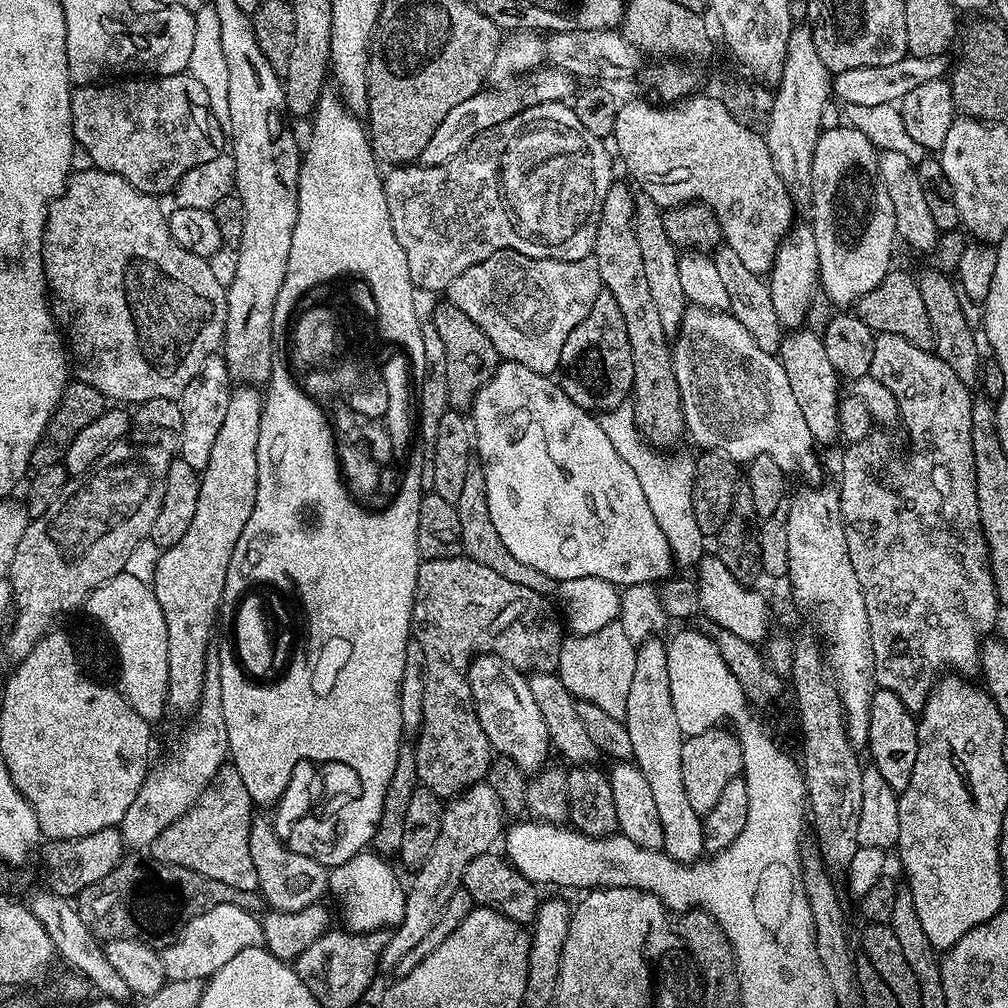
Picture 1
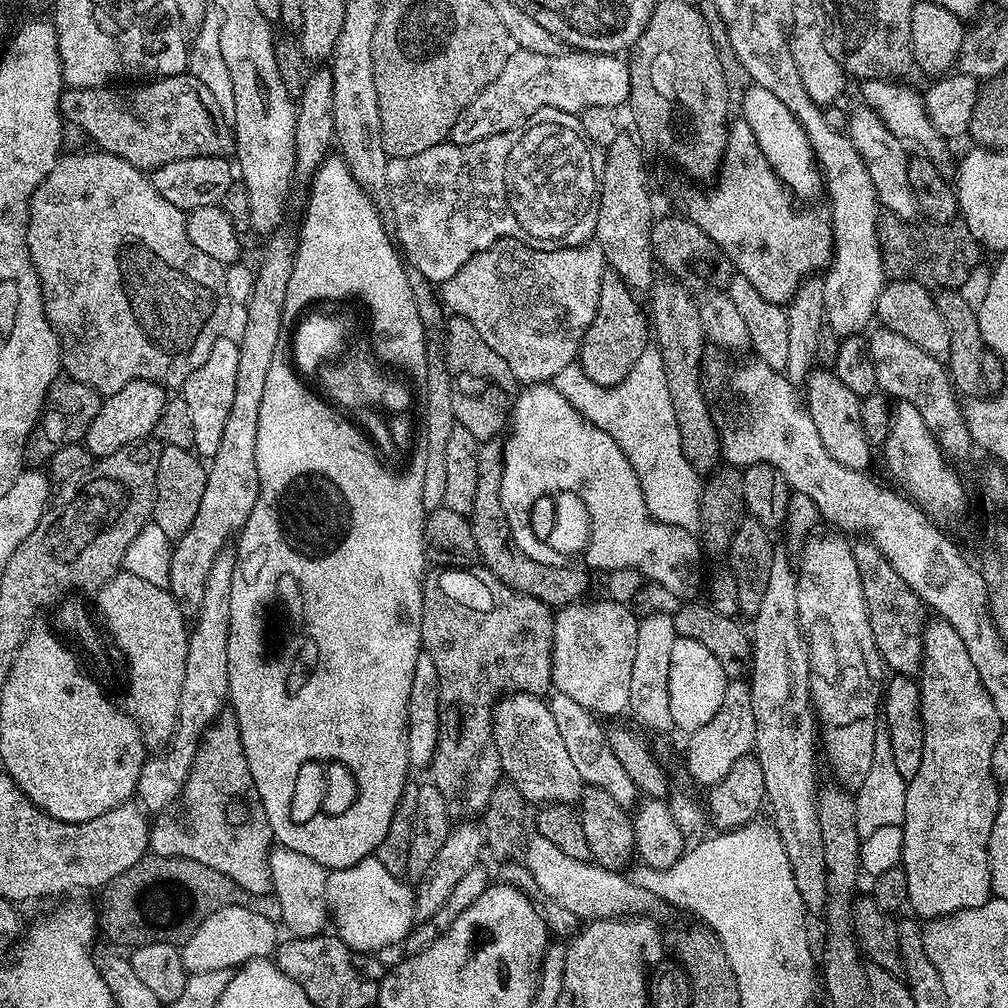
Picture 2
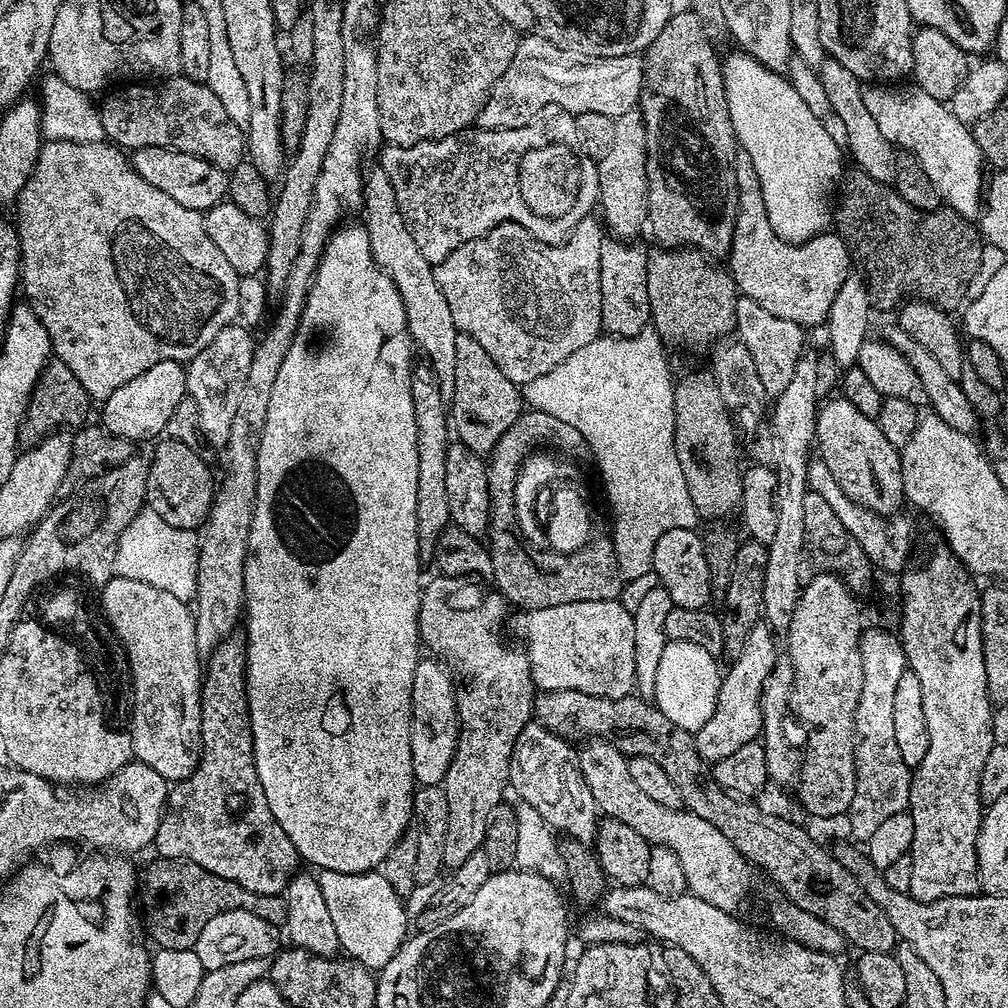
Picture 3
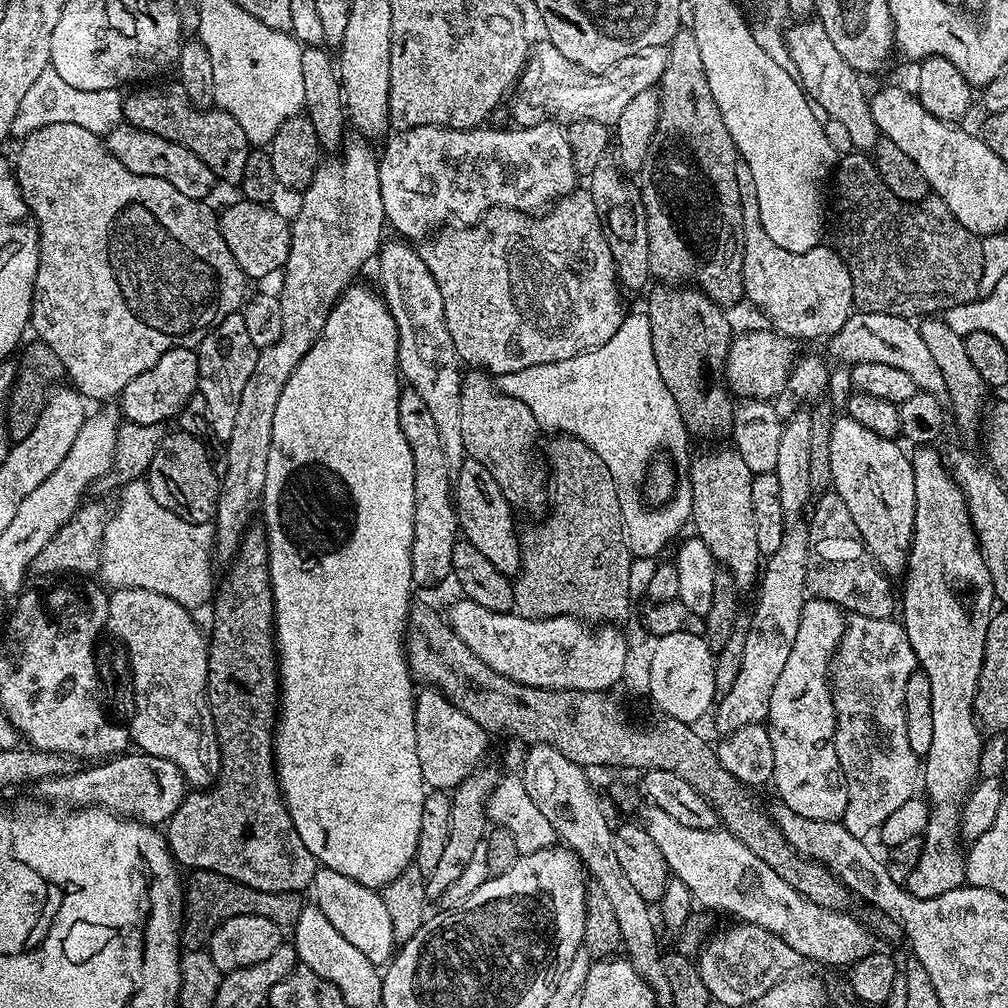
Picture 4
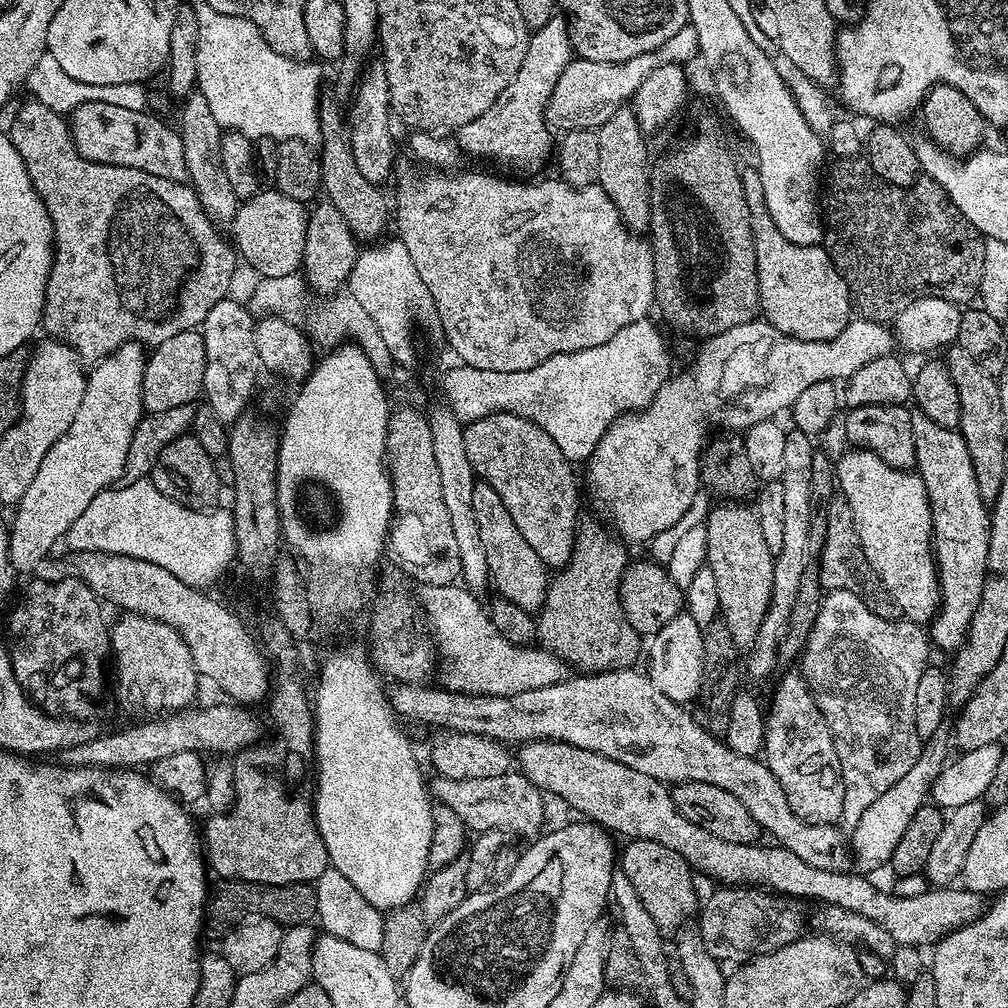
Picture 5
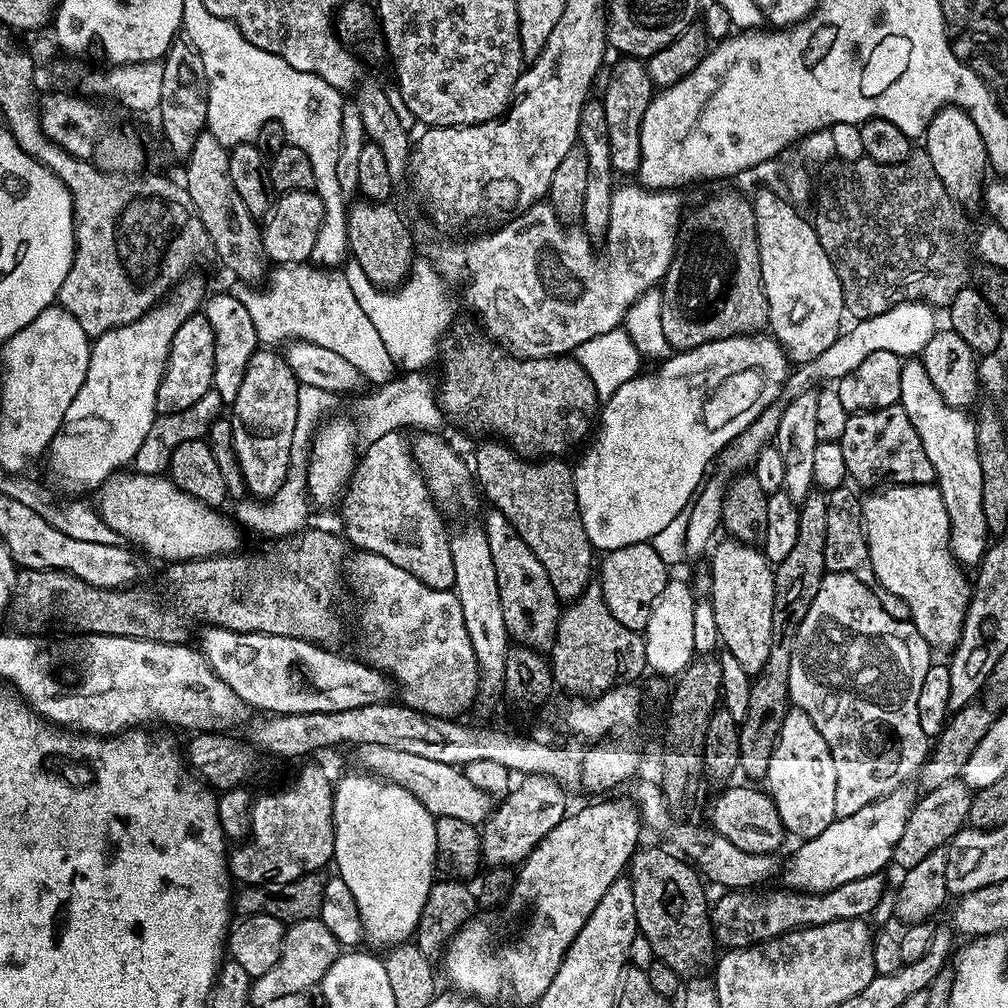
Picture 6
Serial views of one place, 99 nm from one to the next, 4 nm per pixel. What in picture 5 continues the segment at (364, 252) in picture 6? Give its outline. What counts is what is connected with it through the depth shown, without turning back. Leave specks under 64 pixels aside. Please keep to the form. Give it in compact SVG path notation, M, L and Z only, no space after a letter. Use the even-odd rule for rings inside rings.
M321 99L320 139L318 155L320 158L320 182L327 203L336 208L349 230L360 242L372 242L385 235L384 227L390 224L390 200L384 197L384 188L366 182L358 165L354 163L354 154L350 150L350 142L346 131L346 116L340 112L340 104L336 100Z

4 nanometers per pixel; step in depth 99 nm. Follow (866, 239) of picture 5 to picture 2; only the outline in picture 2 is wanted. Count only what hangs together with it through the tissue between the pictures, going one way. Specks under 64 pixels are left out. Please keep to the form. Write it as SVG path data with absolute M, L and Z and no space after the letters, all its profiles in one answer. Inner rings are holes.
M888 218L880 229L880 251L884 271L893 280L916 280L929 290L959 290L970 272L981 263L982 249L962 222L934 224Z

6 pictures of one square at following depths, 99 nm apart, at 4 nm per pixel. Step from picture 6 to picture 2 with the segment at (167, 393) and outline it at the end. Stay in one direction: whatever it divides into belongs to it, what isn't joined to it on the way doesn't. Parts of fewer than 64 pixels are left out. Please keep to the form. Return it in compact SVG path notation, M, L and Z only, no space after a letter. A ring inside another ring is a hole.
M135 380L122 386L122 390L101 401L98 414L87 428L85 447L93 457L102 458L121 449L122 446L139 444L141 440L149 439L156 431L158 418L162 418L165 403L166 389L157 381Z

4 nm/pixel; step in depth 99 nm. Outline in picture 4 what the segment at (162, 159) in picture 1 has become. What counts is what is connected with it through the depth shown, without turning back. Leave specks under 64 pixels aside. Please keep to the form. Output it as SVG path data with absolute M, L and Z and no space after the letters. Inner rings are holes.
M152 82L147 86L137 87L132 90L137 90L137 92L130 94L128 92L123 97L123 119L127 123L133 124L136 128L146 130L150 134L158 134L158 138L166 138L179 144L187 144L190 151L198 154L198 158L202 158L202 162L206 162L206 166L210 166L210 170L216 176L217 181L224 183L225 180L228 184L239 185L243 178L243 171L246 170L246 160L250 151L246 130L242 130L242 126L238 126L238 122L234 122L234 118L230 118L230 114L220 111L215 106L207 110L198 110L196 105L188 101L186 90L180 83L156 83L160 82Z

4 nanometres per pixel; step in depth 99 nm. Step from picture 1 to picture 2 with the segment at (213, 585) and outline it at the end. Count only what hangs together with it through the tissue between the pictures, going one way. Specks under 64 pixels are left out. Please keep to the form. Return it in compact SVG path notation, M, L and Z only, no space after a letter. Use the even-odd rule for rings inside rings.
M280 230L269 235L267 240L264 258L256 272L254 290L243 309L244 329L238 335L240 349L238 379L234 382L234 406L230 406L230 414L226 414L226 426L222 429L222 443L218 445L218 454L211 456L207 465L208 481L206 490L202 493L202 502L198 506L198 518L194 518L194 522L190 522L190 530L186 530L186 534L175 541L169 558L167 589L181 605L192 610L199 608L202 602L202 594L206 590L206 574L210 574L214 558L218 558L218 554L229 547L230 541L250 518L254 502L258 502L258 406L262 406L266 374L270 370L270 362L274 362L274 350L278 350L282 306L286 306L286 286L290 286L290 274L296 261L297 237L287 236L284 230Z

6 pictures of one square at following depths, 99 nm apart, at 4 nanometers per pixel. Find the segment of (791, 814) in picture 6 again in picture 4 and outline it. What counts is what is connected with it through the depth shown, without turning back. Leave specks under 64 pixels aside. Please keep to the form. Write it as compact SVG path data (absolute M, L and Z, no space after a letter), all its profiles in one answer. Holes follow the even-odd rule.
M815 598L805 599L802 618L798 622L798 634L794 637L794 646L790 649L790 658L786 658L786 667L783 668L782 675L779 676L778 682L774 686L774 694L770 694L770 710L768 711L766 727L770 734L770 746L774 746L774 774L772 775L771 783L773 785L776 784L776 792L780 795L777 796L779 803L790 806L790 810L794 810L794 814L802 814L802 818L843 821L846 802L848 801L848 779L844 777L844 771L838 762L838 754L836 753L836 702L834 689L830 683L830 665L833 656L836 654L836 647L839 646L840 639L844 633L845 623L845 613L834 602L817 600Z

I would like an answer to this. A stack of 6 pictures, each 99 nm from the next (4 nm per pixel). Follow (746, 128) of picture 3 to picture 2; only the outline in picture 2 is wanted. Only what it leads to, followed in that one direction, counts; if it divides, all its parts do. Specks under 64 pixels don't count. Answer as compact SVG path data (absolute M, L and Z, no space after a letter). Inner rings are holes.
M752 86L748 88L739 104L744 111L741 112L742 119L754 132L754 138L758 138L758 146L762 154L766 154L766 162L770 162L774 174L778 174L778 178L787 186L789 193L800 202L812 202L808 200L814 199L819 192L821 195L822 173L806 138L806 130L802 130L802 126L785 103L769 91Z

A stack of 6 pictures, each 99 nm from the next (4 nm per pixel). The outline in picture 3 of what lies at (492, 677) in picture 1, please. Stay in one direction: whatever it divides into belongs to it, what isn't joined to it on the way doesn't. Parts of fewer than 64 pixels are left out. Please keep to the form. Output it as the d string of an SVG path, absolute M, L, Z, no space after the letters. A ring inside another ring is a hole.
M529 722L514 742L508 783L511 791L516 791L523 803L534 806L534 810L538 810L538 814L542 814L557 833L586 845L595 841L598 809L580 769L577 749L569 741L546 730L541 724Z

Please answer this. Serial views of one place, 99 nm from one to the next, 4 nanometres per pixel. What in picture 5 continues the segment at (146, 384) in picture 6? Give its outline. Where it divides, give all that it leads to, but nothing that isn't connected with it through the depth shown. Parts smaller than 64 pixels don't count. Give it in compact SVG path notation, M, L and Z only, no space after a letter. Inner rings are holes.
M133 342L114 350L105 360L95 365L93 372L86 376L82 403L74 414L70 428L46 452L42 463L26 493L17 501L14 520L9 525L8 559L15 573L30 573L46 556L57 541L65 537L74 520L80 518L92 498L100 491L111 487L120 479L125 470L126 454L129 453L133 432L144 417L144 361L146 352L141 345Z

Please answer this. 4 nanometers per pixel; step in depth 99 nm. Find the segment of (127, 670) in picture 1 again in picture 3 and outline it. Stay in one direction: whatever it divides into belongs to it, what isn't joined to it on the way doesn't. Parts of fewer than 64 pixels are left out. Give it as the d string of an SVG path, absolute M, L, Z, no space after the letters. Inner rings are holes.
M113 576L102 587L101 611L123 644L132 671L132 754L139 763L158 770L169 782L185 780L194 774L200 761L200 686L202 657L196 645L196 618L187 603L146 582Z

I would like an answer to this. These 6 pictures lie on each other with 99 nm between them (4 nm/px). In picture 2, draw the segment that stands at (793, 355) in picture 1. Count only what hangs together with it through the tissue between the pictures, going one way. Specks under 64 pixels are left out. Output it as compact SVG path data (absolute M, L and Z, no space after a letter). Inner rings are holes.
M813 367L807 380L802 385L802 400L808 413L814 418L814 426L818 426L818 435L822 438L822 446L830 450L830 458L838 458L842 466L850 466L857 470L867 469L872 460L873 445L869 444L862 430L860 421L861 397L854 394L842 382L838 382L835 371L831 367Z

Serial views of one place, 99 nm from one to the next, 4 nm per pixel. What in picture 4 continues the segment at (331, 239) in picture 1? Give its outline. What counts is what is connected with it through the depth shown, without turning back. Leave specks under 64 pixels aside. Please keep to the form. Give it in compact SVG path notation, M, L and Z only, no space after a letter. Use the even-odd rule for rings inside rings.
M359 282L353 283L336 301L329 311L325 326L322 327L321 336L312 349L305 354L305 357L295 366L294 372L290 374L289 381L282 389L282 395L278 398L278 406L274 410L274 422L272 423L272 437L270 438L270 454L266 458L266 482L264 483L264 494L262 497L262 507L264 506L264 521L262 527L264 536L268 540L268 573L270 574L270 586L272 587L272 622L274 625L274 635L276 637L276 658L278 661L278 715L276 717L276 727L274 729L274 759L276 761L276 783L280 785L280 795L284 797L284 805L292 821L294 830L298 830L298 838L302 838L302 846L314 854L314 858L323 867L330 870L338 870L338 874L346 874L346 878L354 878L367 888L383 889L384 885L390 883L406 866L413 863L416 858L416 847L418 846L418 826L422 822L422 802L426 795L426 785L422 778L422 766L418 766L418 750L416 749L416 739L414 738L414 714L416 713L416 697L414 695L414 677L412 671L408 669L408 655L404 653L404 629L408 627L408 613L413 607L412 591L412 539L414 538L414 456L410 454L410 444L406 442L406 436L402 434L400 423L398 422L398 398L400 397L401 385L384 384L388 376L380 367L384 364L384 359L390 356L390 341L394 342L398 338L398 330L392 326L392 315L388 312L388 305L375 291L371 292L368 288L363 288Z

